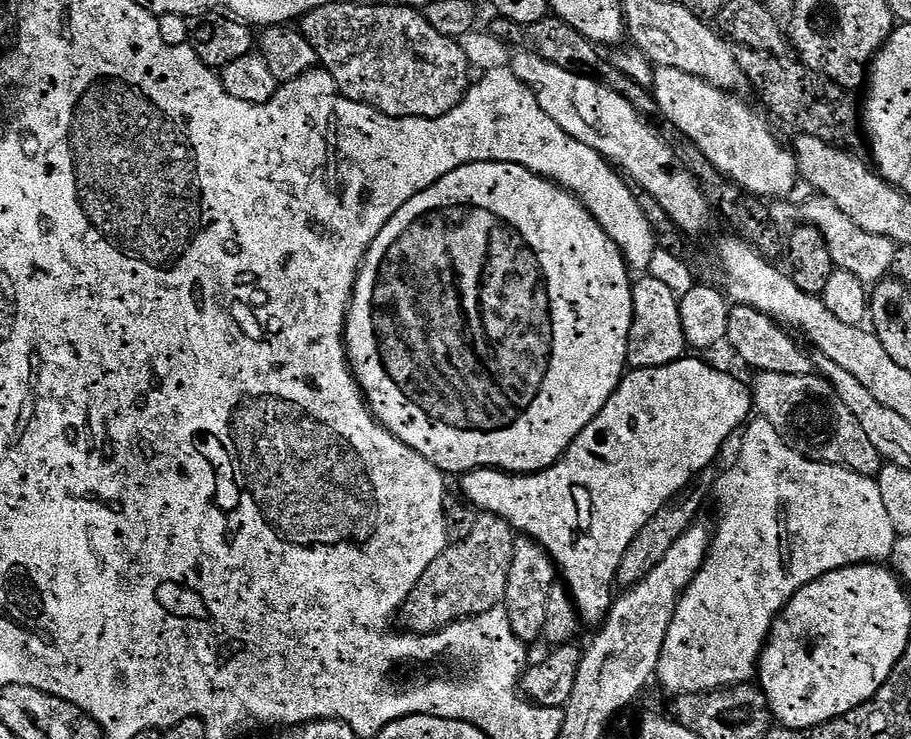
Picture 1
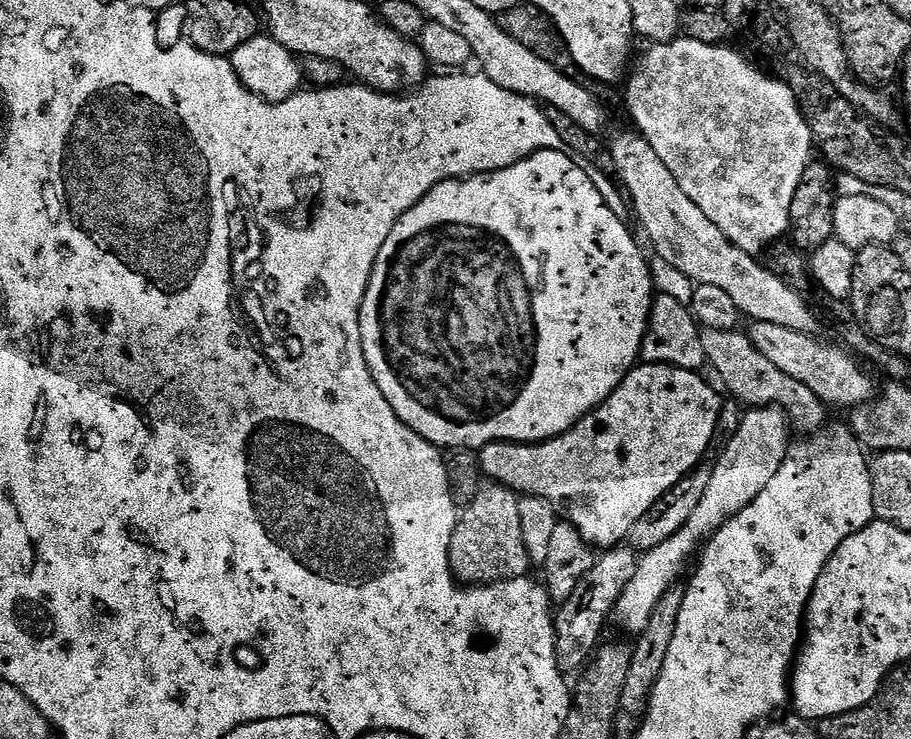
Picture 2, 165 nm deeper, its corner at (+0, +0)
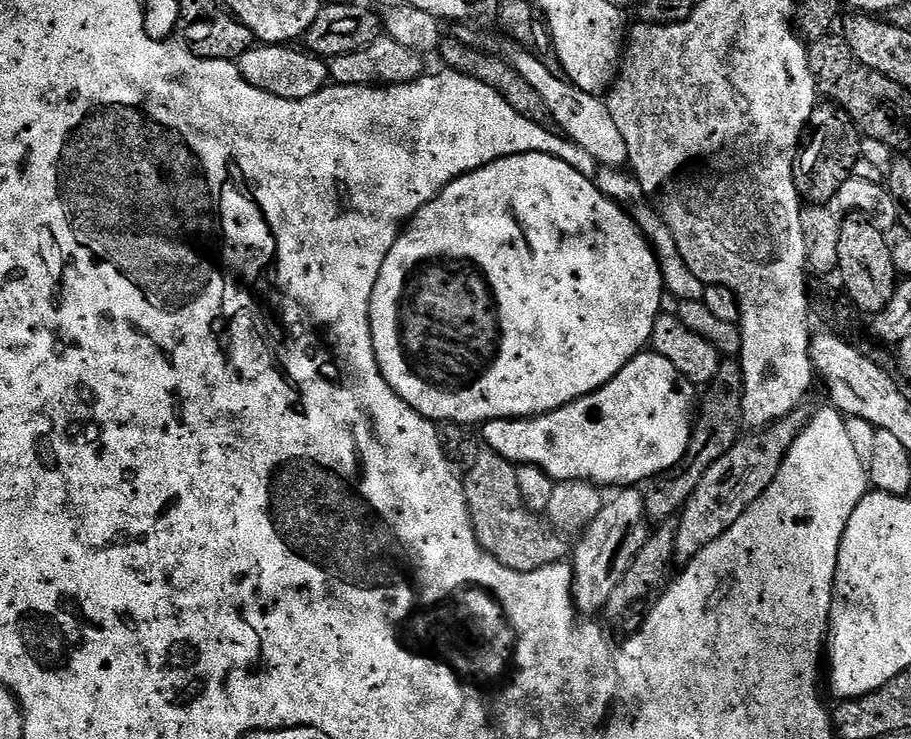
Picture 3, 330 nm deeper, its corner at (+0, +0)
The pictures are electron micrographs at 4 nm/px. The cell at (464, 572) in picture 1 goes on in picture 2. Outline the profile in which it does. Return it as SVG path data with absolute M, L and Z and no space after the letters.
M488 482L459 513L456 529L450 538L448 557L452 563L452 574L461 585L497 585L506 580L523 580L529 575L530 561L518 519L519 501L520 496L505 484Z

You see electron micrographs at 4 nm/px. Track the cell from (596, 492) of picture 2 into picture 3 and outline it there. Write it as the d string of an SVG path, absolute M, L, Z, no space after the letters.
M645 350L639 352L629 364L622 366L619 374L605 388L594 390L544 416L530 416L522 420L490 420L483 425L482 440L491 451L511 464L533 464L557 482L584 480L587 484L616 490L625 486L640 486L654 476L669 472L684 459L692 441L694 409L698 404L696 392L694 385L678 370L674 370L674 365L666 362L666 358Z

